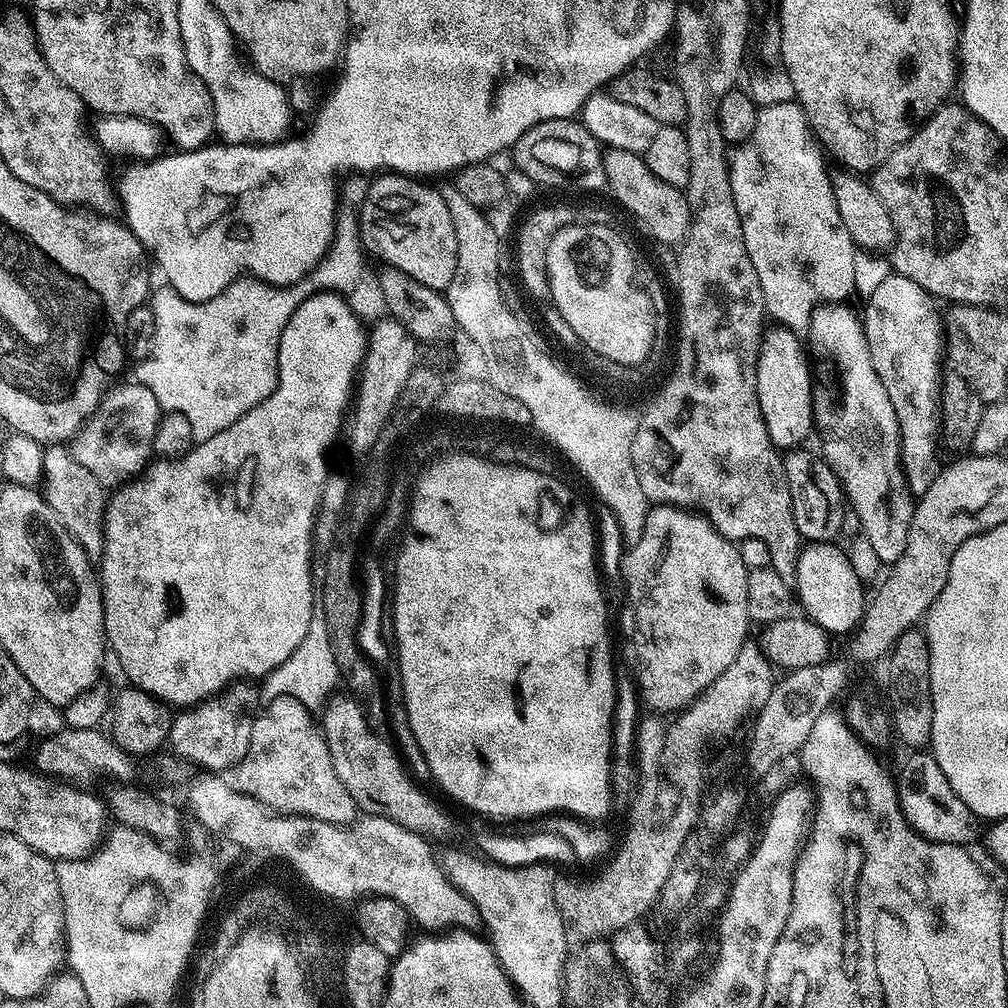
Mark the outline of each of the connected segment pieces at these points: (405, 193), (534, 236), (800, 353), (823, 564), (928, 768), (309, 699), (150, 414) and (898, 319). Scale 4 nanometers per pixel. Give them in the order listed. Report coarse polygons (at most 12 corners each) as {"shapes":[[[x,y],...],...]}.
{"shapes":[[[377,175],[358,208],[381,265],[447,290],[456,227],[439,191]],[[536,208],[516,236],[516,268],[541,304],[548,328],[568,348],[578,334],[554,306],[546,250],[571,224],[608,224],[600,208]],[[795,331],[760,341],[758,406],[772,447],[814,432],[812,372]],[[836,542],[800,549],[795,595],[829,634],[851,633],[866,592]],[[931,751],[901,766],[900,809],[918,835],[972,846],[981,817]],[[324,609],[294,654],[263,677],[264,702],[292,696],[323,707],[340,667]],[[139,382],[117,383],[70,441],[106,490],[154,456],[162,417]],[[887,274],[862,311],[913,497],[938,475],[942,316]]]}

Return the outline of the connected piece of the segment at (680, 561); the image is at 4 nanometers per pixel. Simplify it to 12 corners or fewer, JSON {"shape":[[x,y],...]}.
{"shape":[[649,507],[622,576],[643,703],[687,708],[749,639],[739,547]]}

